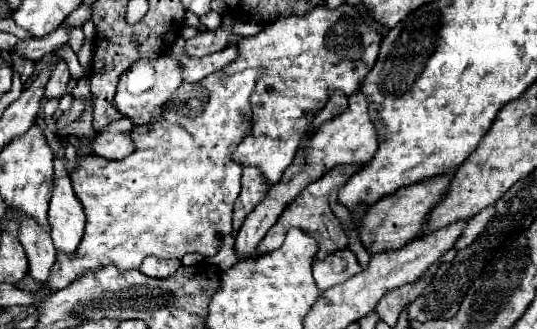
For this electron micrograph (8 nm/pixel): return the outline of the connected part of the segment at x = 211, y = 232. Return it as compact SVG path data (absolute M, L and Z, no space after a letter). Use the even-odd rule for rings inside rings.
M245 69L241 73L235 73L235 75L223 75L221 71L217 73L211 73L209 77L205 77L203 81L199 83L183 83L177 93L173 95L173 99L169 99L169 103L165 105L165 115L161 117L161 121L157 123L147 123L147 125L137 125L133 129L133 145L137 147L137 151L133 151L133 155L121 159L121 161L109 161L109 159L101 159L97 155L87 155L87 157L81 157L77 159L77 163L73 163L69 175L71 175L71 181L73 181L73 189L75 189L75 195L77 199L81 201L83 205L83 211L87 215L87 227L85 227L85 235L77 247L77 251L73 255L65 255L63 251L57 251L57 259L51 267L51 273L49 273L49 283L37 283L35 279L31 279L29 275L25 275L25 279L21 281L21 285L17 285L17 289L23 289L23 291L29 291L29 293L35 293L39 289L49 289L49 291L57 291L57 289L63 289L67 287L75 275L83 275L87 271L95 271L99 267L105 267L109 263L113 263L119 271L129 271L129 269L139 269L143 263L145 257L149 255L155 255L155 257L163 259L181 259L183 255L187 253L199 253L199 255L215 255L219 249L221 249L221 241L225 235L229 235L233 231L231 227L231 215L233 215L233 203L235 199L239 197L239 191L241 191L241 165L237 165L231 155L237 147L237 143L249 133L249 127L251 123L247 121L249 119L249 97L251 97L251 91L255 87L255 79L261 75L261 69ZM241 109L245 109L247 117L241 117Z

